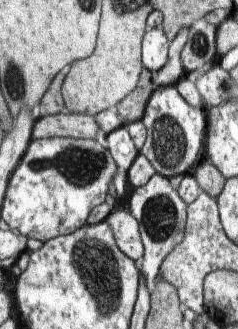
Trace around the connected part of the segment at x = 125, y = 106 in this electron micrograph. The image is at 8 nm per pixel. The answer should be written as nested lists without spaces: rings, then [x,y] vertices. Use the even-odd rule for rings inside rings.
[[[143,70],[135,90],[116,106],[117,114],[123,120],[123,126],[141,120],[147,101],[154,91],[153,79],[154,74],[150,70]]]

